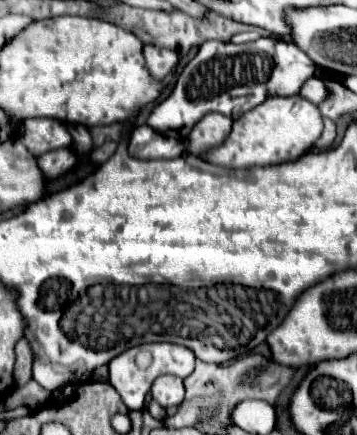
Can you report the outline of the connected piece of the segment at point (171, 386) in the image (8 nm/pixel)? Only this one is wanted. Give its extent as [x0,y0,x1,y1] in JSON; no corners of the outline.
[150,376,184,408]

